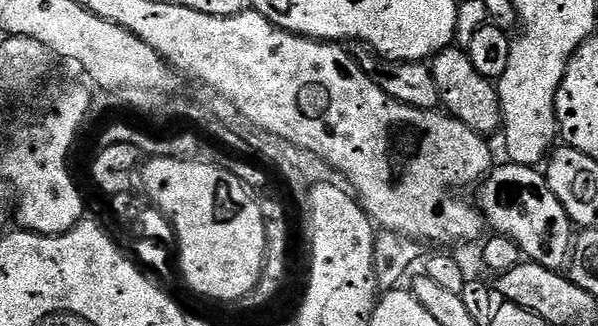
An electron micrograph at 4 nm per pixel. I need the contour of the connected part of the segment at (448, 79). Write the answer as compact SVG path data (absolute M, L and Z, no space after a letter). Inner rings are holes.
M458 45L446 47L430 60L429 66L433 73L433 81L437 81L439 101L446 114L452 119L460 119L462 123L469 125L469 129L484 137L491 137L495 130L495 134L500 130L503 114L496 84L481 77L481 73L473 69L473 61L467 56L464 48Z

